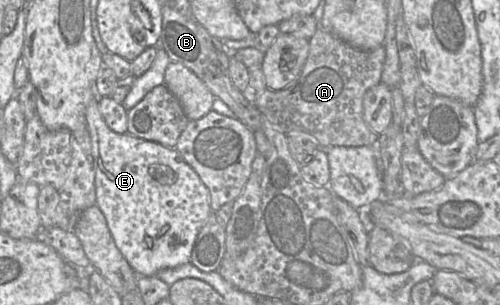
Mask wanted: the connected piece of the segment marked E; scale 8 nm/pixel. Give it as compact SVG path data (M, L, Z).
M93 96L86 109L87 130L95 160L96 205L103 213L114 242L137 276L155 276L165 268L189 263L201 228L213 212L209 190L194 169L175 148L131 134L119 134L106 124L99 110L98 96Z

